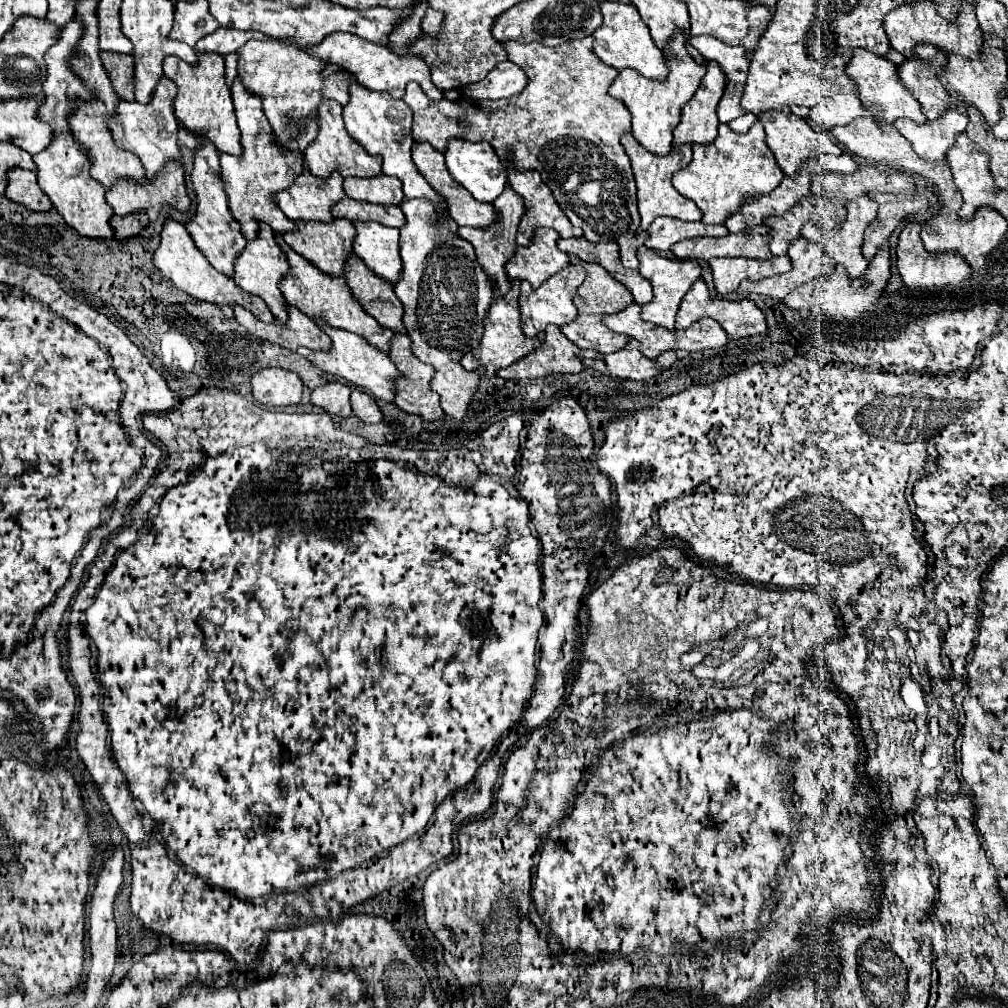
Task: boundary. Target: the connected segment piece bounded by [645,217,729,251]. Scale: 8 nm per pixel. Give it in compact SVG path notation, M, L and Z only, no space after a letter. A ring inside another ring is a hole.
M659 217L649 227L649 239L645 241L647 249L667 251L675 241L687 237L725 237L729 231L725 225L707 225L703 221L677 221L675 217Z

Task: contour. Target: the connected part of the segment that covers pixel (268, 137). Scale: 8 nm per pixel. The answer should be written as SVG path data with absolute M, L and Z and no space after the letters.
M239 77L233 79L233 105L235 105L235 115L237 115L237 125L241 129L241 145L243 153L239 157L225 155L221 153L221 179L223 187L227 193L227 203L231 209L233 219L241 225L241 233L245 239L255 239L257 233L257 221L267 223L273 231L283 233L287 229L295 229L291 221L283 215L279 205L271 199L273 193L279 189L287 189L293 179L301 173L303 169L303 157L299 151L287 151L277 147L275 143L275 133L263 113L263 101L259 95L247 91L241 83Z

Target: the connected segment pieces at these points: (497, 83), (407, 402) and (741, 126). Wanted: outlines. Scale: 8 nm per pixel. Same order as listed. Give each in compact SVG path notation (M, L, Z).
M511 61L499 63L483 81L467 85L463 95L471 99L503 99L521 93L527 87L527 75Z
M393 333L391 339L391 351L389 351L391 361L395 363L395 367L399 369L401 377L395 381L395 405L407 413L415 413L421 415L427 421L433 419L441 419L443 417L443 409L439 407L439 395L433 393L429 389L429 381L431 381L431 373L433 369L425 363L421 363L413 353L411 353L411 339L405 333Z
M747 113L745 117L737 117L737 121L731 121L729 127L735 131L735 133L745 133L753 123L755 123L755 115L753 113Z

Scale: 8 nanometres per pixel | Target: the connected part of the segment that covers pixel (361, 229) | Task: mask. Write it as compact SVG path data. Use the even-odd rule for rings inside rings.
M353 221L353 251L383 279L395 283L399 279L399 229L377 221Z

